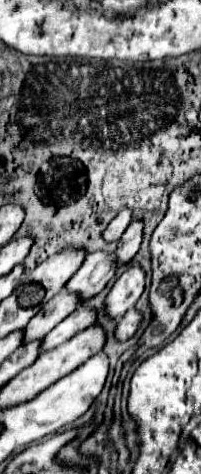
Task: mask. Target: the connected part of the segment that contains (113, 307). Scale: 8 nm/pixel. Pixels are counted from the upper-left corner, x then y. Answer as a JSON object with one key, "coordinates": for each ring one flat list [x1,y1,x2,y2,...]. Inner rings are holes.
{"coordinates":[[131,265,125,273,121,273,115,279,113,287,105,295,103,309,107,317,111,317,113,321,119,321,131,307,135,307,143,289,145,289,145,273,139,265]]}

